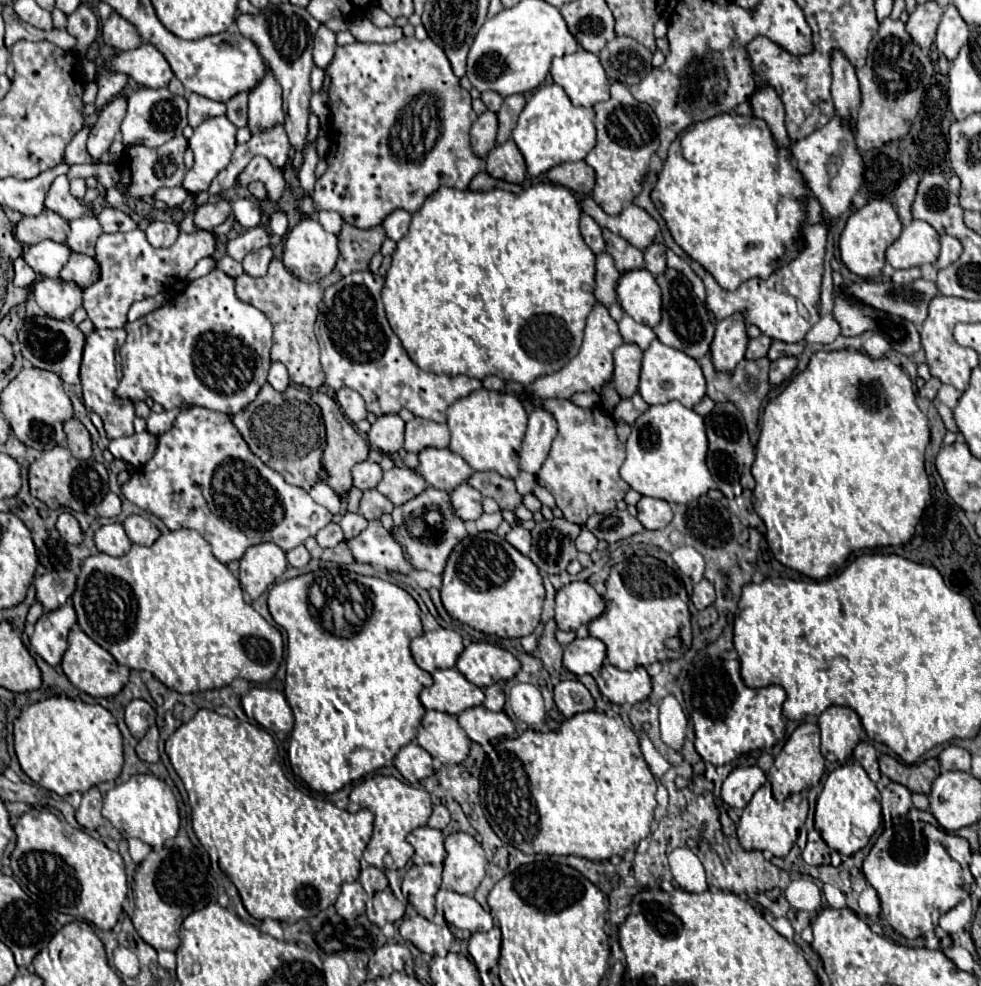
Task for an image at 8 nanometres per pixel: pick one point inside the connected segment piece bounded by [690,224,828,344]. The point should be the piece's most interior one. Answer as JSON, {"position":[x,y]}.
{"position":[785,306]}

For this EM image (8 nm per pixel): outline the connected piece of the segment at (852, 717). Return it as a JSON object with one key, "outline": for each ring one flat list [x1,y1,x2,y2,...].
{"outline":[[828,706,818,716,818,728,820,728,820,752,824,758,832,756,838,762,844,762,852,756,860,734,862,724,858,714,852,708,846,706]]}

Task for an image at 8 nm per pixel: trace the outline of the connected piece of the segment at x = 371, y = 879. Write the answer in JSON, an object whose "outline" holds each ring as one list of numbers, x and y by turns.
{"outline":[[366,866,362,872,360,872,360,884,364,886,364,890,368,894,374,894,378,890,386,890,388,888,388,878,384,876,382,870,374,868,374,866]]}

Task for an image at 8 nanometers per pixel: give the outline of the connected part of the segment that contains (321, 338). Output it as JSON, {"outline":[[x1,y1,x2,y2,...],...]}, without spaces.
{"outline":[[370,270,352,272,350,276,342,278,340,282,332,284,330,288,326,288,322,304,320,304,318,322,316,322,316,338,320,344,320,360,322,360,322,368,326,374,326,384,332,390,352,388,352,390,360,392,362,398,366,400,368,412,372,412,376,416,398,414,400,408,408,408,414,416,428,418,434,422,446,422,448,406,452,406,458,398,464,398,470,392,482,388,482,382,476,378,468,378,468,376,450,376,450,380,448,380,448,376,438,376,434,372,420,370,410,360,400,338,394,334,394,330,390,328,390,324,386,320,384,304,380,298,382,288,384,288,384,278,372,274]]}

